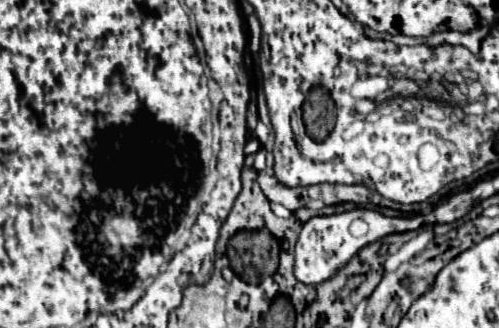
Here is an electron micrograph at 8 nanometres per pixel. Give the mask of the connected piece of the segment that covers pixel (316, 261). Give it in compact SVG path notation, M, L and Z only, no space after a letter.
M353 209L329 217L313 217L303 225L299 241L295 245L295 273L297 281L305 285L317 285L333 279L365 245L375 243L391 233L405 233L423 227L423 215L419 217L385 217L379 211Z

